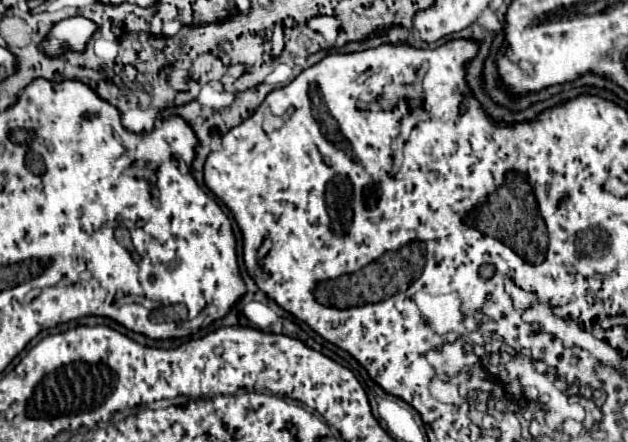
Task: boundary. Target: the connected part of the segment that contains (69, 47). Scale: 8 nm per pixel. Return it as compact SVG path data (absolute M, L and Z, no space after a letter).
M72 16L54 24L48 36L40 42L40 48L46 56L58 58L66 52L84 52L92 34L96 32L96 24L84 16Z

